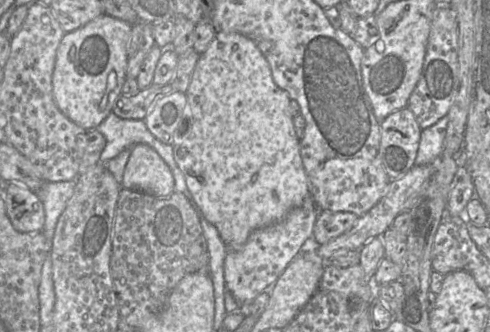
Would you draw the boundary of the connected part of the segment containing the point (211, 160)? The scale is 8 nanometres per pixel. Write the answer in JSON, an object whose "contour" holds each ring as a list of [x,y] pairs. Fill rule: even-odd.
{"contour":[[[217,31],[207,50],[200,54],[185,94],[188,101],[188,113],[192,117],[192,126],[183,137],[176,140],[175,144],[172,145],[173,157],[183,173],[187,188],[204,218],[217,228],[227,247],[242,246],[253,231],[281,221],[291,209],[301,206],[305,198],[311,196],[300,154],[300,139],[296,136],[292,122],[289,106],[291,98],[274,82],[270,65],[253,40],[240,33],[223,31]]]}

